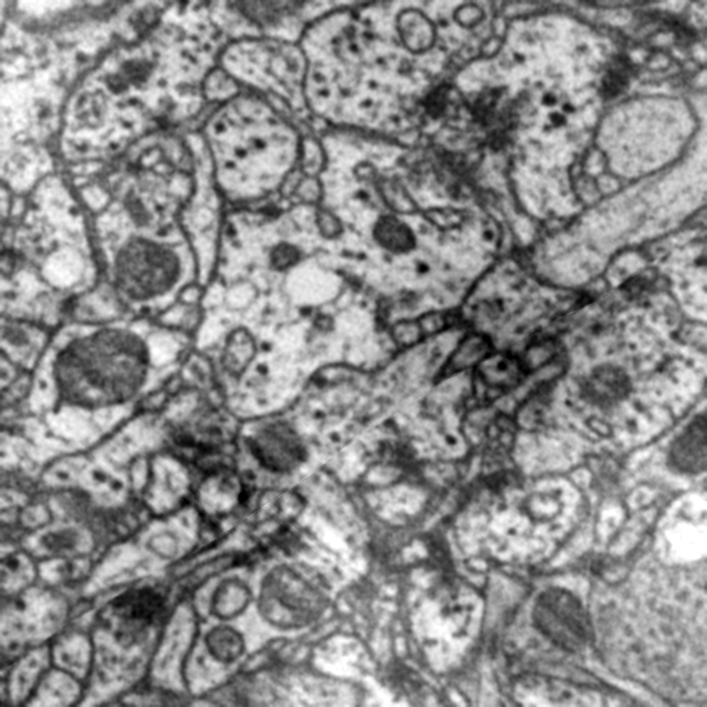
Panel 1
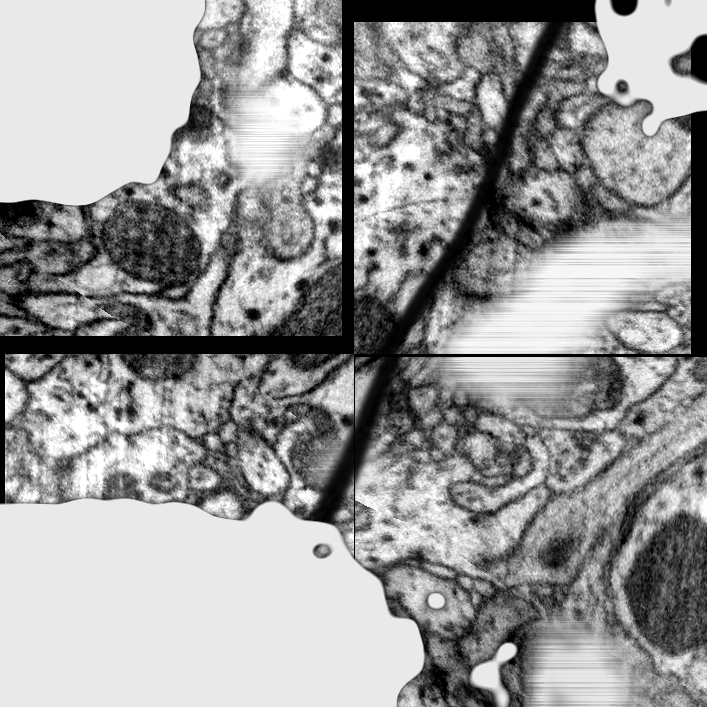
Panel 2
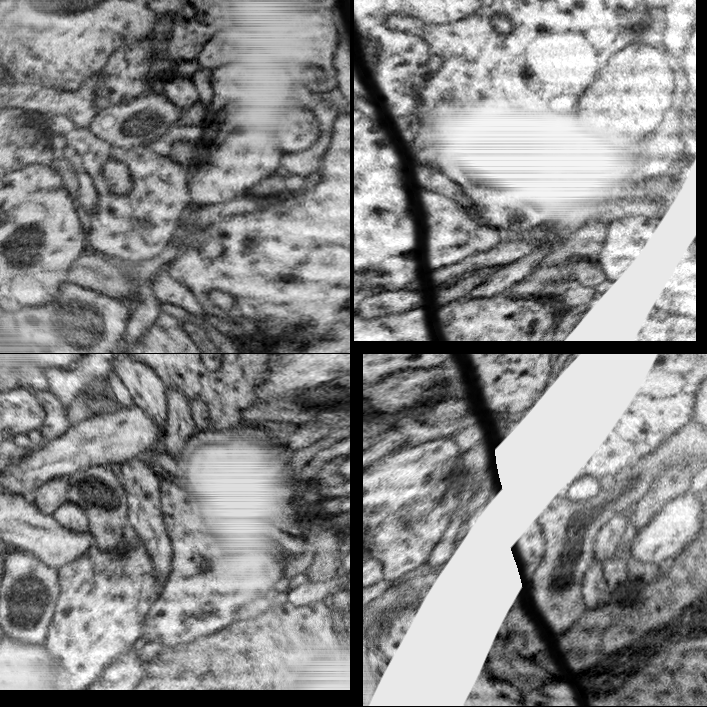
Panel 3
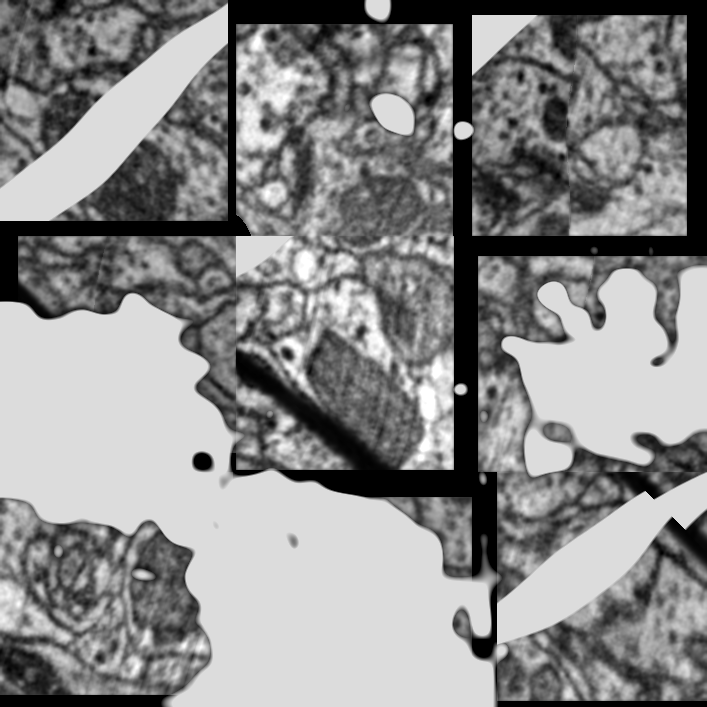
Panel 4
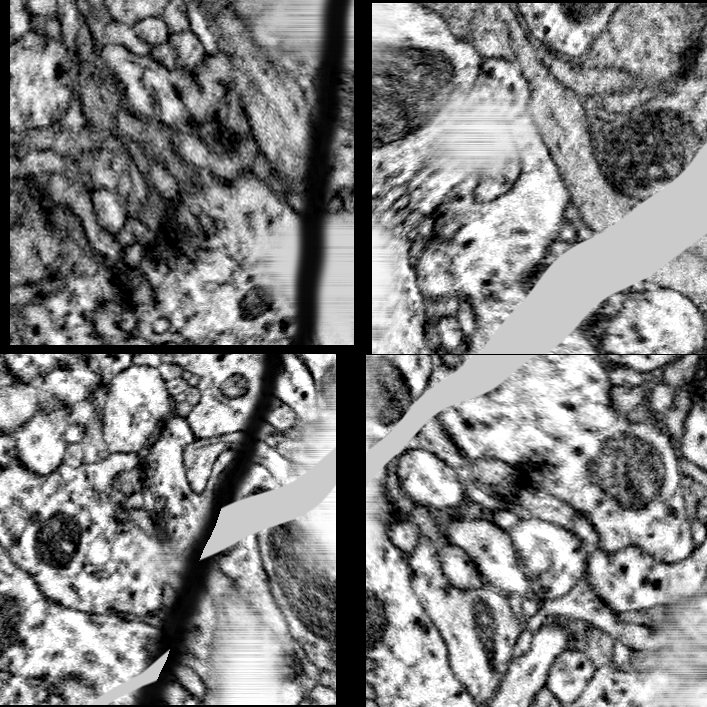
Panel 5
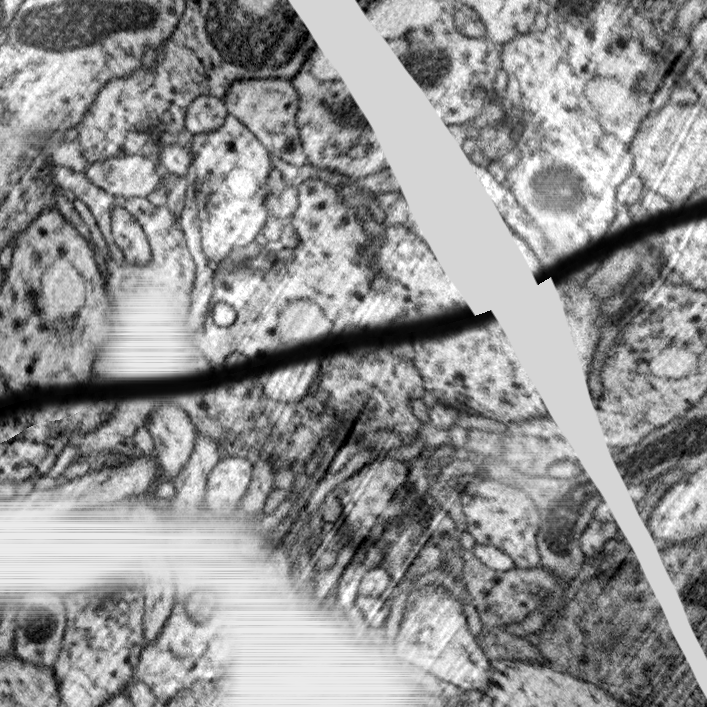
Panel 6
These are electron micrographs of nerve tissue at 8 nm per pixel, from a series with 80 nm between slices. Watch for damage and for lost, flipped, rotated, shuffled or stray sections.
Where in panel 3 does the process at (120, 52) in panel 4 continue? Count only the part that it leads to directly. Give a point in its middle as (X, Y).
(14, 246)

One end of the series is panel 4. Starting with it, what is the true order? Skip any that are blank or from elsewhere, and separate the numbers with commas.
4, 2, 5, 1, 6, 3

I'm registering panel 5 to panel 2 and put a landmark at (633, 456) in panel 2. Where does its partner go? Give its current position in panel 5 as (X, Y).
(505, 38)

